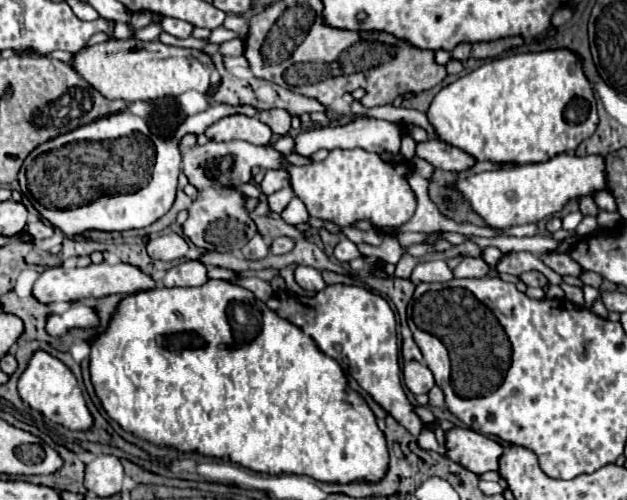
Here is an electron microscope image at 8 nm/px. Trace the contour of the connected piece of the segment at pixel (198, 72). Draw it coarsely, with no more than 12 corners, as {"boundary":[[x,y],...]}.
{"boundary":[[111,39],[73,67],[107,99],[211,93],[201,49]]}

